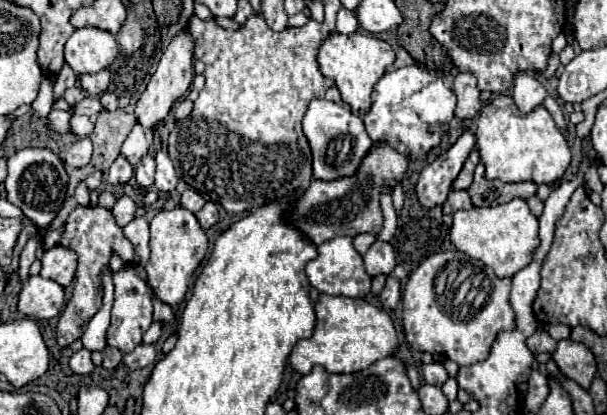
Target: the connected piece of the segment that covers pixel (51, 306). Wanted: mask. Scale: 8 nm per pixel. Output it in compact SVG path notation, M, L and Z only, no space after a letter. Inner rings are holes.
M41 275L29 277L21 291L17 309L25 317L33 319L51 319L59 315L63 307L63 287L51 279L45 279Z

